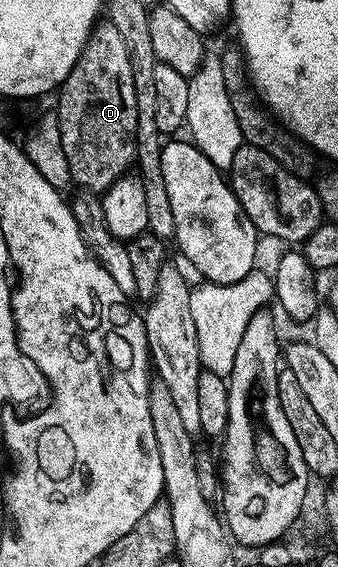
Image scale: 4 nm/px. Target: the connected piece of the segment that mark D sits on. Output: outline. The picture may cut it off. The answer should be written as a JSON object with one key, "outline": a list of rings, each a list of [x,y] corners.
{"outline":[[[103,19],[91,30],[89,39],[69,75],[57,90],[60,123],[60,143],[68,160],[71,180],[91,195],[102,195],[116,179],[124,176],[135,161],[135,132],[137,131],[137,95],[133,87],[133,67],[129,63],[129,51],[125,39],[121,39],[117,27]]]}

